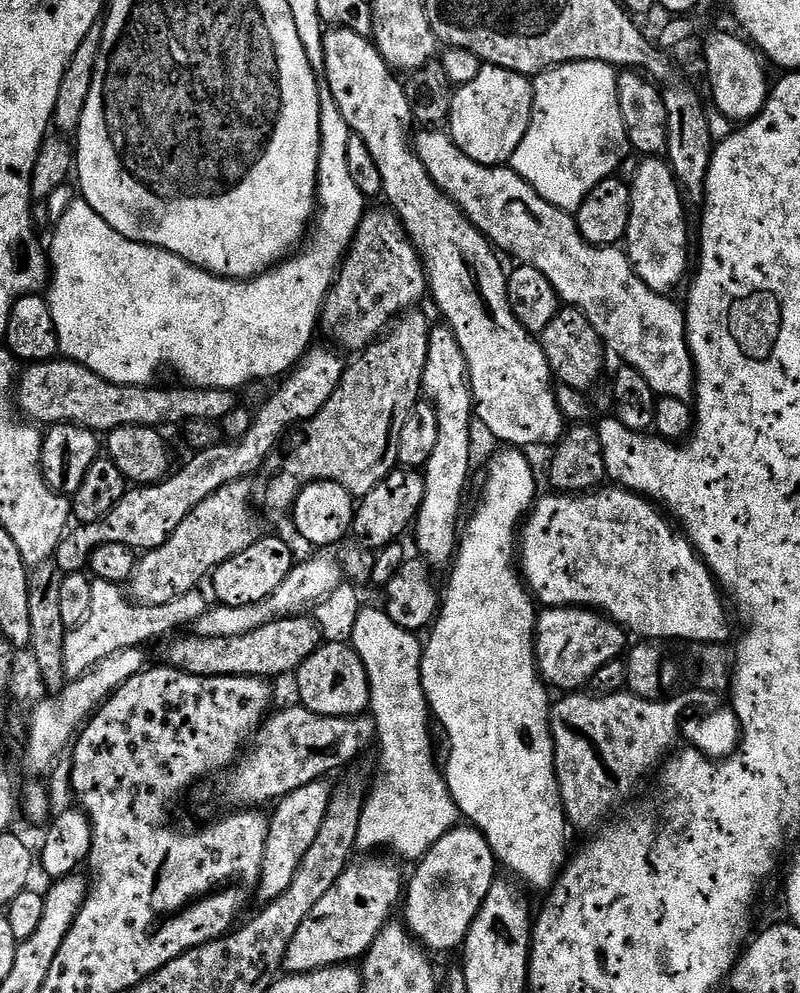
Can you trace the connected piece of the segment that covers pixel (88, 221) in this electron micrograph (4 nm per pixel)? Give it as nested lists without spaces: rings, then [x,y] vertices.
[[[315,196],[316,213],[314,223],[310,228],[310,235],[303,245],[304,252],[297,251],[295,254],[289,255],[279,264],[262,273],[261,276],[253,276],[251,280],[228,280],[225,276],[215,276],[213,272],[194,267],[190,262],[178,258],[173,252],[167,252],[149,244],[139,244],[118,234],[118,230],[111,228],[86,201],[82,198],[75,199],[69,202],[68,209],[61,214],[60,221],[57,222],[56,229],[52,232],[52,245],[49,248],[47,245],[46,248],[46,260],[50,265],[46,299],[53,330],[56,332],[56,346],[59,355],[63,359],[73,360],[86,370],[98,374],[103,380],[109,380],[115,384],[151,385],[155,381],[152,379],[155,378],[156,371],[165,364],[166,367],[173,368],[184,379],[181,381],[185,385],[194,388],[223,388],[225,390],[237,390],[236,388],[250,383],[251,380],[268,380],[271,376],[283,377],[308,350],[313,343],[312,335],[318,332],[320,311],[324,309],[324,299],[328,297],[333,284],[336,283],[340,265],[352,244],[352,239],[356,237],[356,231],[366,211],[364,196]]]

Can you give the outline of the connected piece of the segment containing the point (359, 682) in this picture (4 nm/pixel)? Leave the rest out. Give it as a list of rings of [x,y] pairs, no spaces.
[[[324,642],[296,669],[296,690],[301,707],[330,717],[359,717],[369,709],[367,674],[349,643]]]

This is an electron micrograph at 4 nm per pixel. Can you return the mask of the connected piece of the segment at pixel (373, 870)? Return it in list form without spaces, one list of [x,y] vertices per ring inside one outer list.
[[[380,856],[351,861],[333,886],[306,914],[290,940],[281,967],[289,974],[333,967],[345,960],[343,952],[367,951],[389,921],[389,914],[404,890],[399,870]]]

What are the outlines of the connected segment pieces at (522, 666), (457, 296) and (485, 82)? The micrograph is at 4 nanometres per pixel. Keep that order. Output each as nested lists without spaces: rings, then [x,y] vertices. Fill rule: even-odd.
[[[520,450],[500,451],[504,452],[489,462],[480,501],[468,525],[465,528],[463,525],[450,568],[452,577],[448,580],[448,589],[445,592],[443,589],[436,619],[427,633],[430,650],[428,660],[424,660],[427,689],[424,696],[435,723],[436,720],[440,723],[448,739],[448,765],[443,765],[442,772],[461,817],[484,836],[501,869],[509,868],[522,883],[532,888],[548,890],[566,863],[566,821],[558,799],[552,736],[548,731],[550,699],[544,693],[545,685],[538,679],[533,659],[533,628],[538,608],[514,563],[518,525],[538,491],[532,464],[524,457],[527,455]]]
[[[337,27],[329,29],[322,38],[323,44],[323,56],[324,56],[324,71],[322,78],[324,83],[330,88],[334,102],[336,102],[337,110],[342,114],[347,126],[351,130],[351,133],[360,139],[366,146],[376,168],[378,168],[378,174],[381,184],[381,193],[383,199],[386,198],[385,203],[391,208],[391,211],[396,213],[396,217],[400,219],[400,225],[404,227],[404,234],[412,241],[413,248],[416,249],[417,254],[420,256],[420,262],[424,266],[424,275],[426,277],[426,288],[430,293],[430,300],[436,303],[438,311],[444,315],[443,323],[452,332],[458,346],[460,347],[461,353],[464,356],[464,366],[466,369],[466,375],[468,378],[468,386],[472,396],[472,407],[474,409],[474,416],[477,421],[480,420],[484,423],[484,428],[493,436],[496,440],[501,440],[501,445],[504,446],[515,446],[520,450],[528,450],[531,444],[549,444],[549,446],[555,445],[557,441],[561,439],[561,436],[566,430],[566,418],[558,410],[558,404],[556,402],[556,393],[554,391],[554,373],[550,365],[548,365],[548,359],[546,358],[544,351],[540,348],[540,341],[533,333],[528,332],[525,328],[514,318],[512,311],[510,310],[508,302],[508,279],[506,277],[506,268],[500,265],[501,257],[498,255],[497,249],[494,245],[482,235],[482,233],[476,229],[476,227],[469,222],[467,216],[464,215],[464,211],[459,208],[457,204],[454,204],[451,199],[430,178],[429,172],[426,171],[423,162],[419,160],[415,152],[412,151],[409,139],[406,140],[406,122],[408,123],[411,117],[411,112],[408,108],[408,99],[405,96],[404,87],[399,83],[396,84],[391,68],[385,63],[384,59],[378,54],[376,45],[372,43],[367,37],[357,34],[351,28]]]
[[[484,66],[473,81],[453,91],[446,131],[462,154],[494,168],[511,161],[530,126],[531,117],[532,80],[505,68]]]

